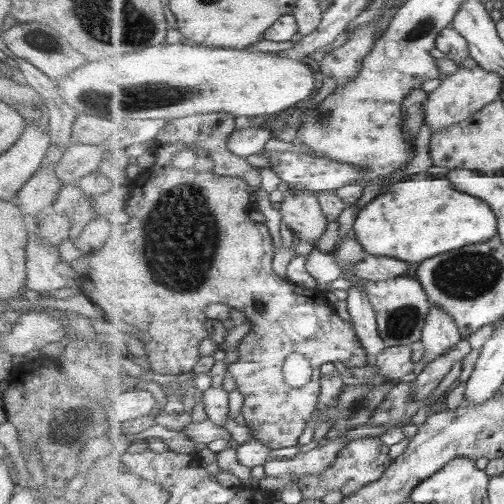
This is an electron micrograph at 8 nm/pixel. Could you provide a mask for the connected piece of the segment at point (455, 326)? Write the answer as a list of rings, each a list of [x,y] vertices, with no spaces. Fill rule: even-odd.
[[[432,304],[422,340],[426,348],[424,354],[426,366],[460,344],[462,337],[462,329],[455,318],[445,308]]]

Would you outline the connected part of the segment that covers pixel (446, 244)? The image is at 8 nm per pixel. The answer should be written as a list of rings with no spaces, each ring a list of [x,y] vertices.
[[[424,171],[404,177],[390,185],[385,193],[363,207],[357,216],[354,230],[367,252],[376,256],[391,256],[406,262],[421,263],[452,250],[456,251],[456,248],[492,240],[499,234],[499,218],[489,202],[462,192],[447,177],[435,176]]]

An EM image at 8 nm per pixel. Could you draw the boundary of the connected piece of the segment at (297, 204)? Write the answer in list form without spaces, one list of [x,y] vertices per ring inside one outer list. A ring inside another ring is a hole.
[[[308,190],[298,191],[296,194],[288,191],[281,203],[282,220],[292,229],[294,235],[299,235],[317,246],[328,232],[331,223],[319,196]]]

